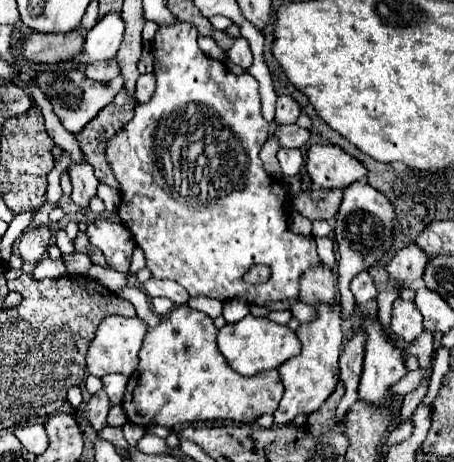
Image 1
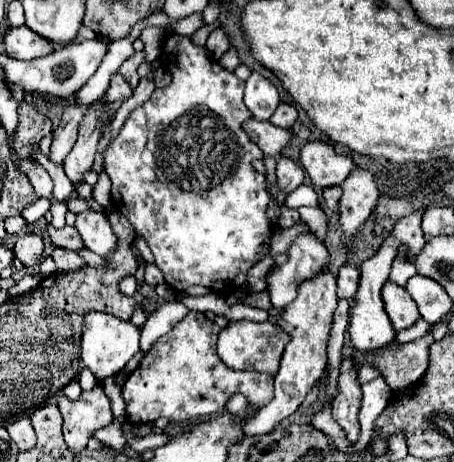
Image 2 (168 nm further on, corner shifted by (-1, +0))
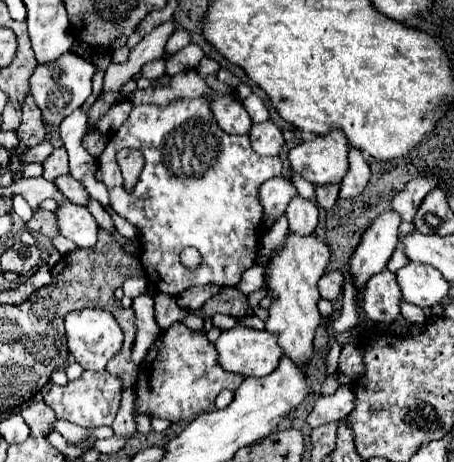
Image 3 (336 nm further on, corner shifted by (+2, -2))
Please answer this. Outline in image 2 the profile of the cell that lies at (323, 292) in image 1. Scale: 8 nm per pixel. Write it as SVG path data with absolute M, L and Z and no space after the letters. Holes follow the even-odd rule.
M310 232L294 240L288 256L286 264L268 274L268 292L276 308L288 306L296 298L300 282L316 278L316 274L322 274L330 262L330 252Z

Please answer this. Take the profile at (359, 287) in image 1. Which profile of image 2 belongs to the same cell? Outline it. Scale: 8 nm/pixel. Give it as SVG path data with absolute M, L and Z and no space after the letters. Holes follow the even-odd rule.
M342 266L340 272L338 272L338 298L344 298L344 300L352 300L356 296L356 290L358 290L358 282L360 282L360 270L356 266Z

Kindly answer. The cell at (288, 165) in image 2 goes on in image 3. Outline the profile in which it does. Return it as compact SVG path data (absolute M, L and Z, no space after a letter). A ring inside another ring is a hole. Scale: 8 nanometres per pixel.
M283 176L271 178L265 184L261 184L261 188L259 188L259 204L263 208L263 220L277 222L285 214L287 202L295 194L297 194L297 190Z

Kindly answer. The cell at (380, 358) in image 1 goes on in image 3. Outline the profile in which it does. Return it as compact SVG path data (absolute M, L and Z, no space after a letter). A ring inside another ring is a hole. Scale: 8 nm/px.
M387 210L377 216L363 232L359 246L351 256L351 274L355 276L355 284L359 290L365 286L369 276L381 272L387 266L397 246L399 224L401 216L397 216L397 212L393 210Z

